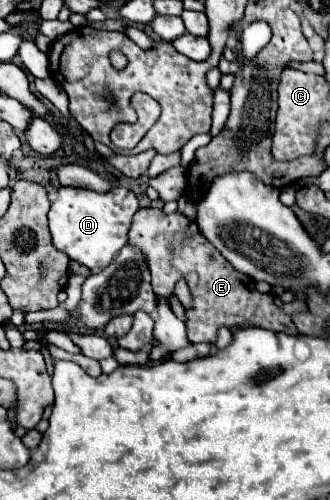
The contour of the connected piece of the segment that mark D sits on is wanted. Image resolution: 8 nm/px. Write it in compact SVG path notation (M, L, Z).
M61 187L57 195L59 197L51 203L49 209L49 231L53 247L67 253L69 259L79 261L89 269L107 267L127 245L127 233L133 215L139 209L135 193L125 187L113 187L107 193L79 187Z

